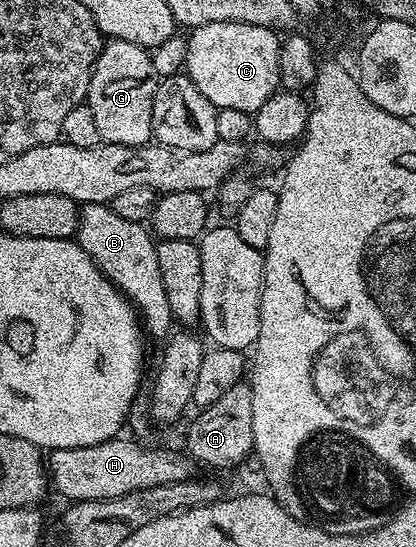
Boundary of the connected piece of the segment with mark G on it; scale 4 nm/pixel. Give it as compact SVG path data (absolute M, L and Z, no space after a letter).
M126 39L105 40L92 71L86 98L101 142L109 145L147 145L153 140L154 95L161 80L154 71L149 50Z

